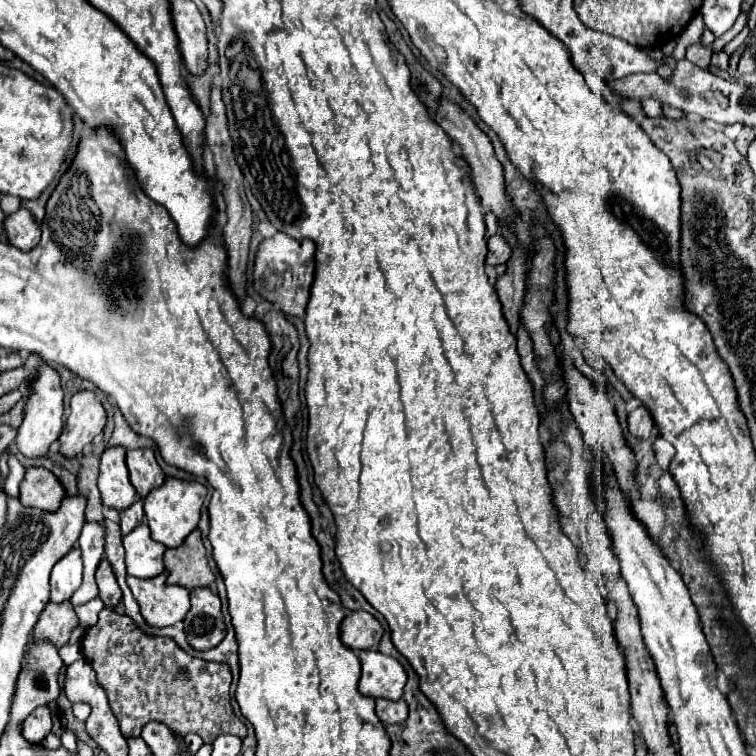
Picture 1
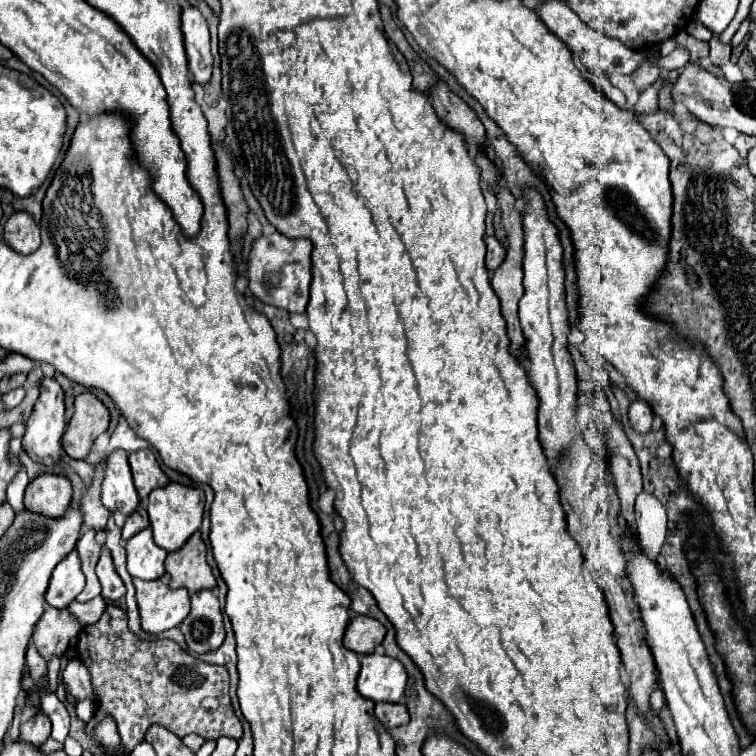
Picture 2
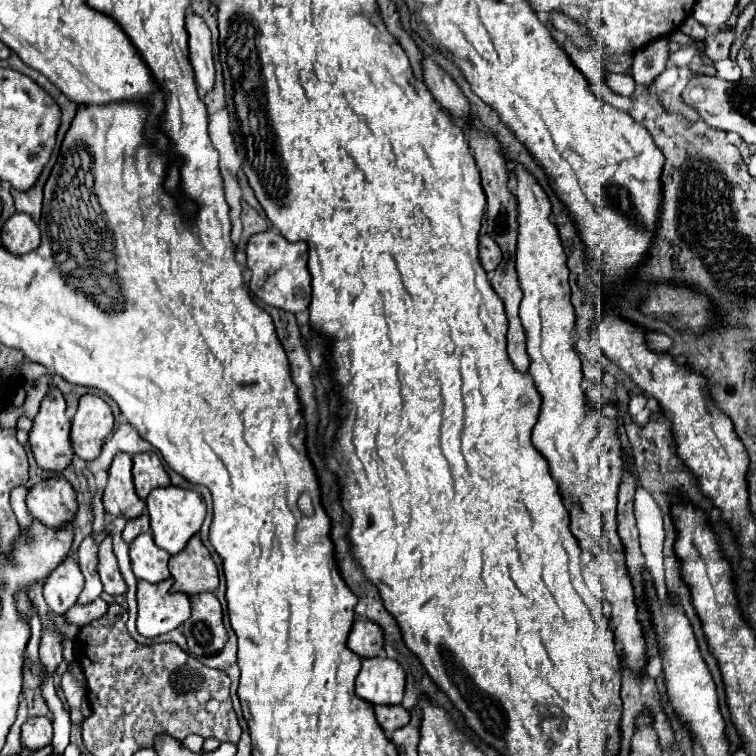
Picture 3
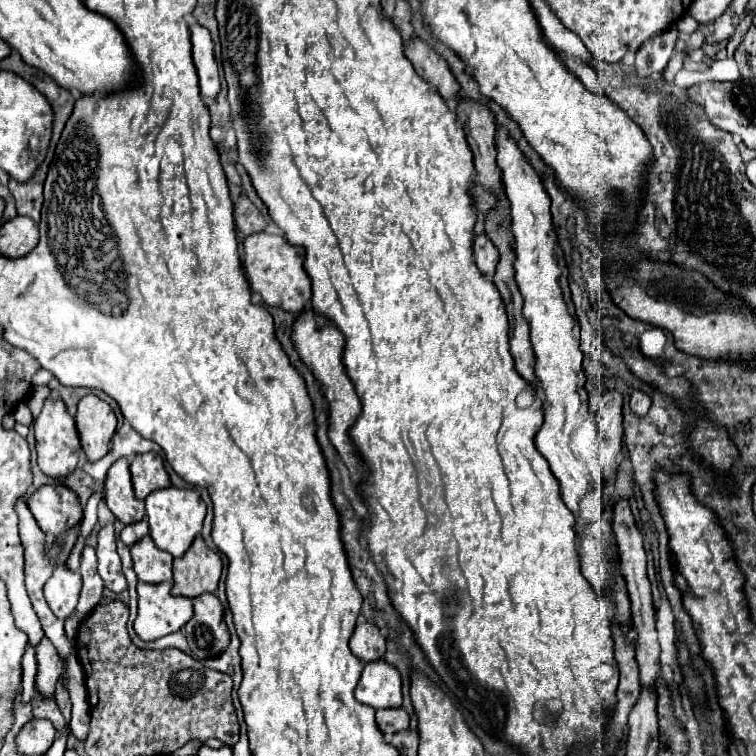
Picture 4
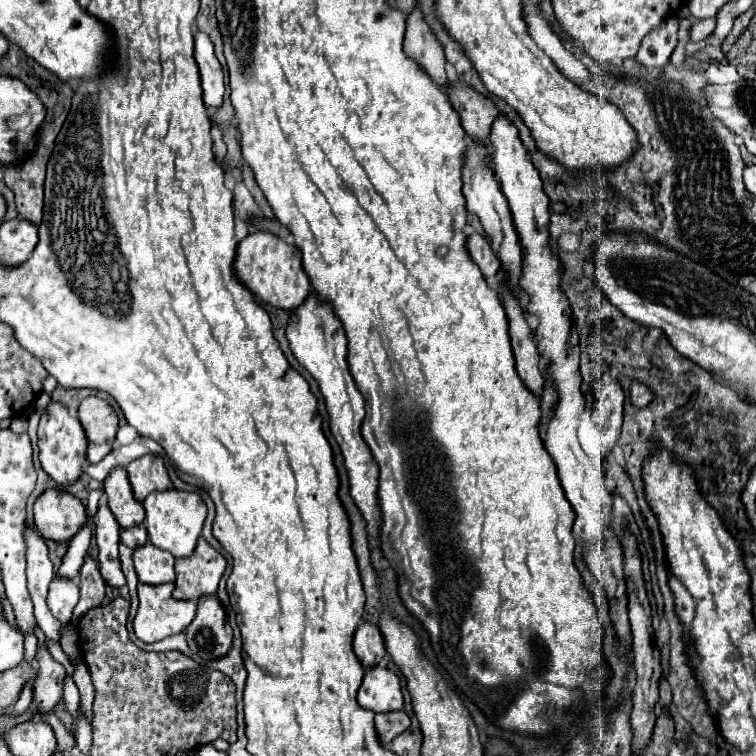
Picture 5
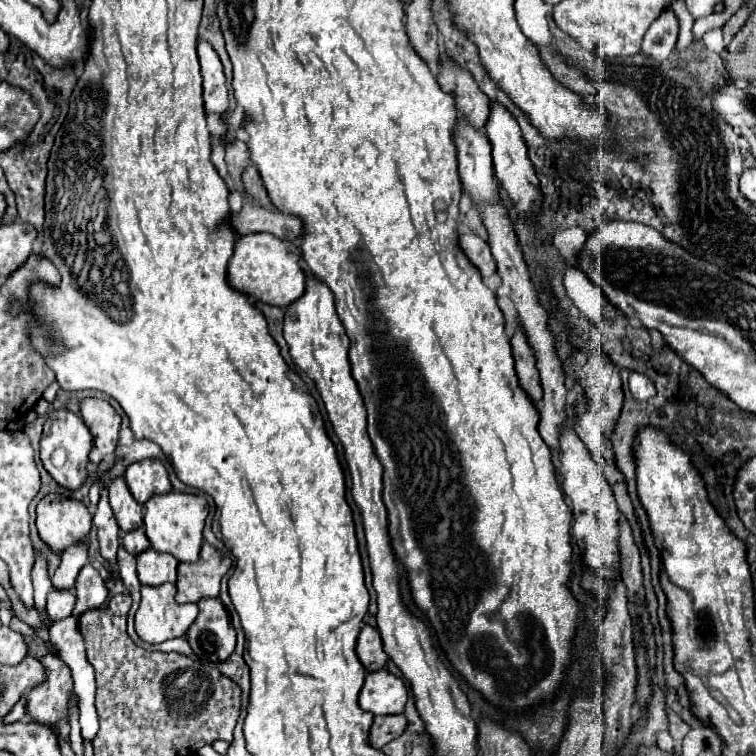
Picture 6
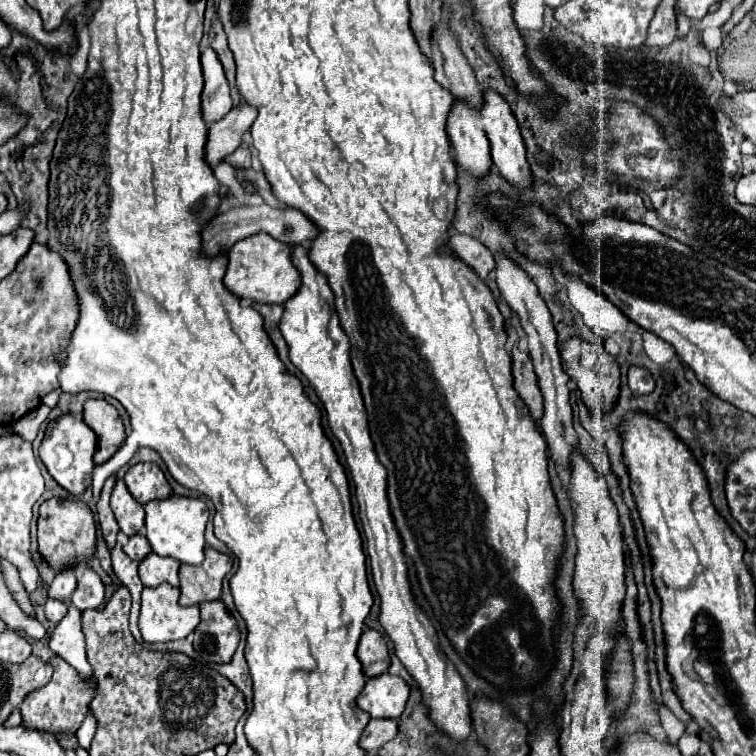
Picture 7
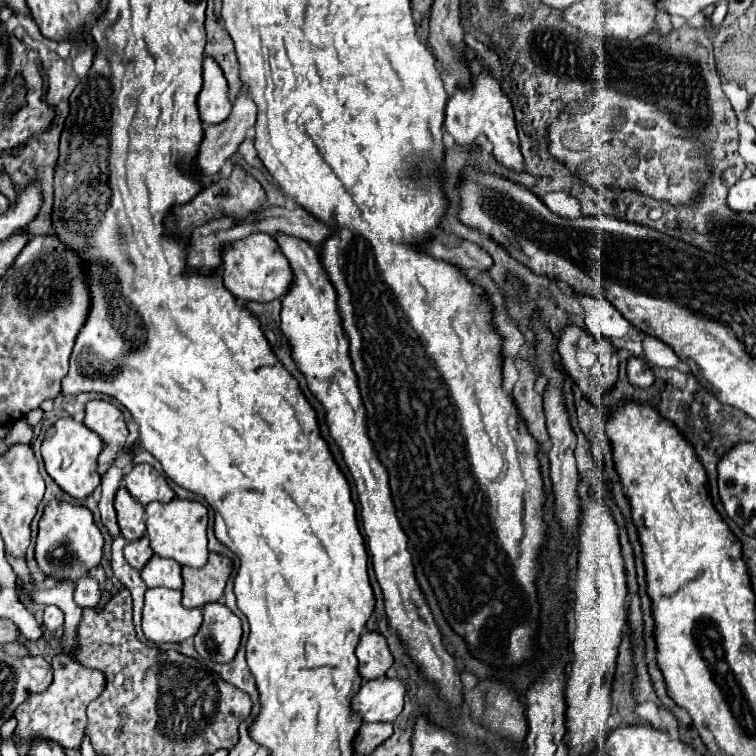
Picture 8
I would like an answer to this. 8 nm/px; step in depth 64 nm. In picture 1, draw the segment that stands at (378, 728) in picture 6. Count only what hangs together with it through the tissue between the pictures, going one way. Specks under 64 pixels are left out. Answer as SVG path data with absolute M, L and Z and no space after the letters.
M376 700L376 714L384 724L400 724L408 716L408 706L404 700Z

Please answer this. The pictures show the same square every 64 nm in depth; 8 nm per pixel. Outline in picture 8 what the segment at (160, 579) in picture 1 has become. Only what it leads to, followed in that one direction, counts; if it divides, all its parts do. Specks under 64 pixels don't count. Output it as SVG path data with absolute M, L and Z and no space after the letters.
M148 588L144 596L142 608L142 632L148 642L184 642L186 638L194 636L202 624L202 610L200 608L184 608L180 604L182 592L172 588Z

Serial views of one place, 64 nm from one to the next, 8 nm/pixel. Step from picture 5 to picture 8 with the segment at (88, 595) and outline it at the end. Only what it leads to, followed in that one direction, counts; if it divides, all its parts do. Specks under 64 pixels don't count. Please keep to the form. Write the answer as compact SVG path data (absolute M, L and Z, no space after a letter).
M90 574L82 576L76 582L76 590L74 590L74 602L80 608L96 608L100 602L100 584L96 578L92 578Z

